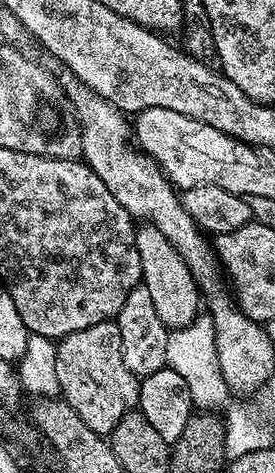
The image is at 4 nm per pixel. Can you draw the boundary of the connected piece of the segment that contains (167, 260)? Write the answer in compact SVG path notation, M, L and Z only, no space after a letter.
M141 223L136 226L136 230L135 247L139 251L141 284L151 291L151 304L155 306L155 312L170 331L187 327L197 320L203 309L203 294L197 281L191 275L183 255L175 251L171 239L167 239L159 227Z

